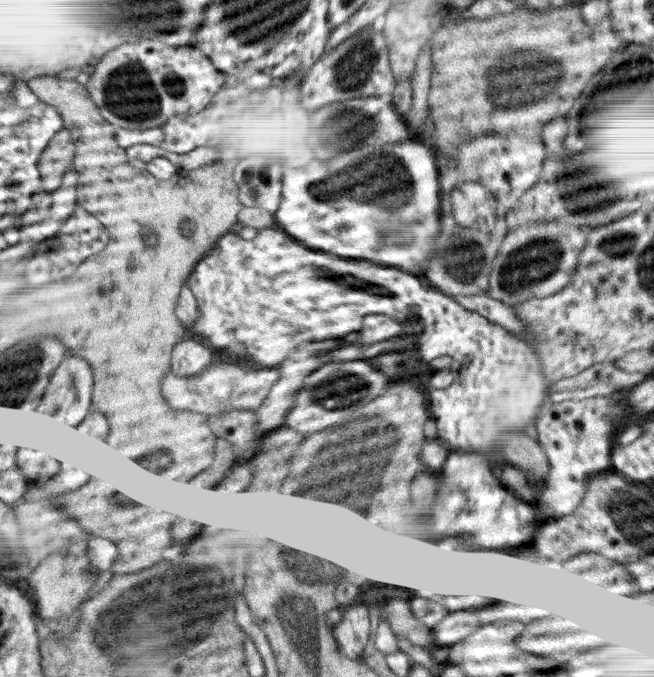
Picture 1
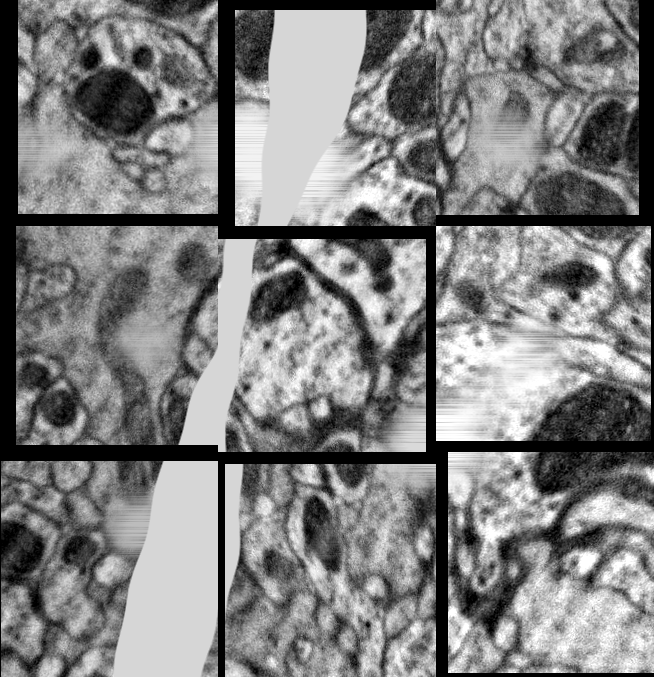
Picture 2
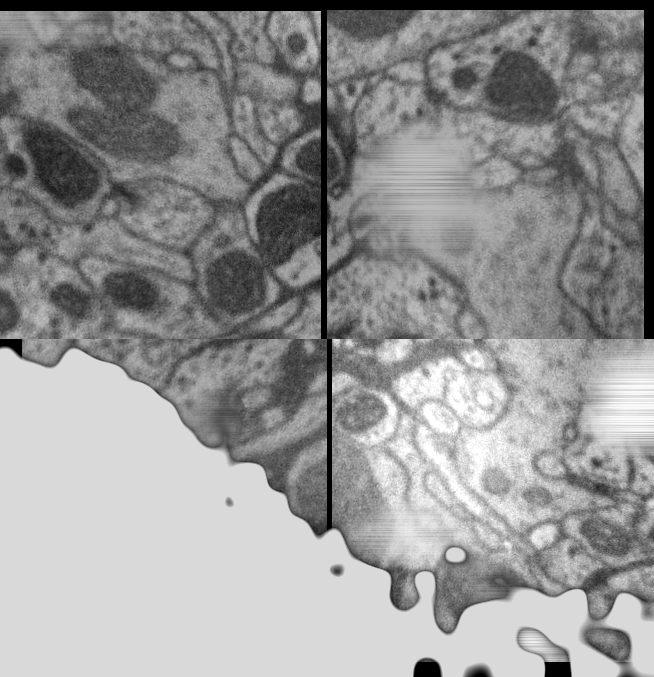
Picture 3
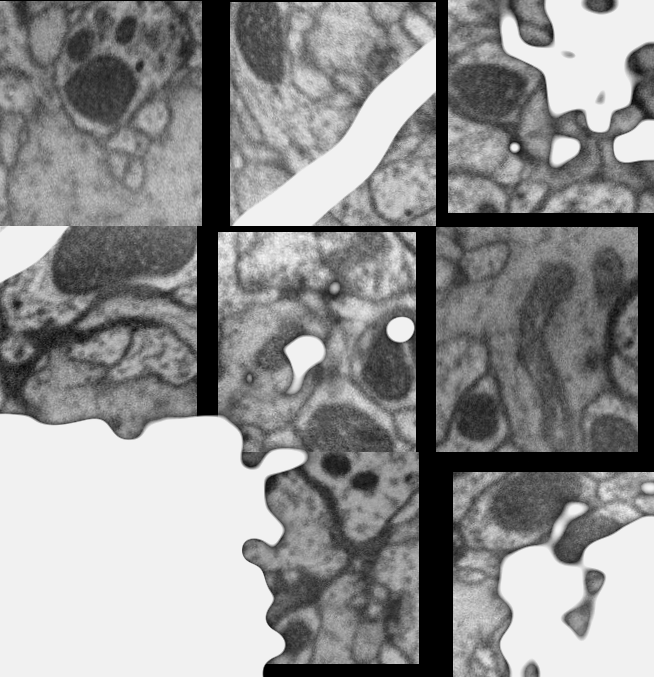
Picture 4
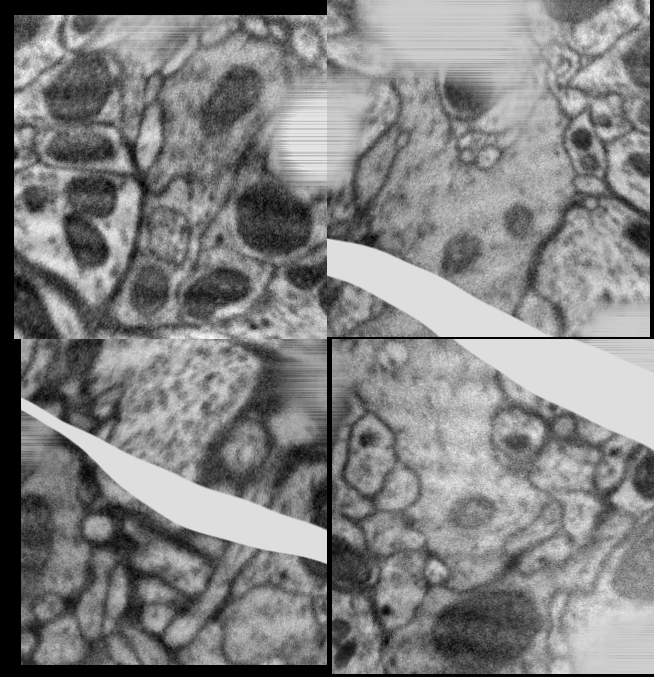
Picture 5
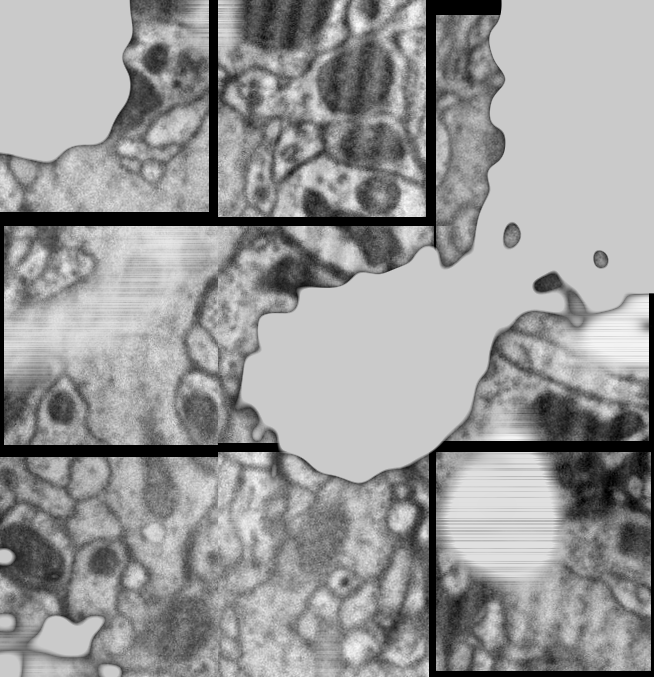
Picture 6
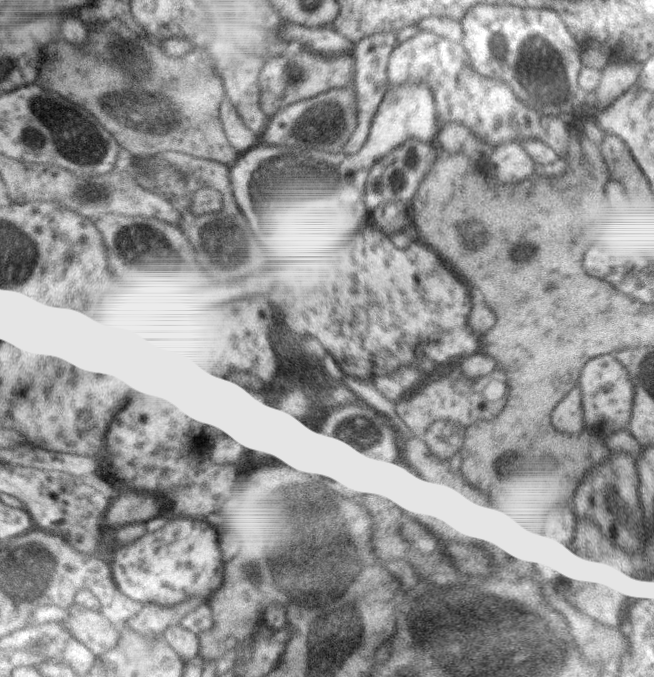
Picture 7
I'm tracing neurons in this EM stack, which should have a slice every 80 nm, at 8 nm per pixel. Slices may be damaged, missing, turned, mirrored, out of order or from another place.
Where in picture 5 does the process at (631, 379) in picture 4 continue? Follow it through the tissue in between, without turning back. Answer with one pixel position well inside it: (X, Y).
(540, 317)

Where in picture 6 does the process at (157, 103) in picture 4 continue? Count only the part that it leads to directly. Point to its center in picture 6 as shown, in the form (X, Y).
(176, 127)

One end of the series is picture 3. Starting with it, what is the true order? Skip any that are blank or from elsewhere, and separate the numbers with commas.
3, 7, 1, 5, 6, 2, 4

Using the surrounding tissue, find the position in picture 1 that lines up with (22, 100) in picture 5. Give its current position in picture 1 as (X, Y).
(303, 86)

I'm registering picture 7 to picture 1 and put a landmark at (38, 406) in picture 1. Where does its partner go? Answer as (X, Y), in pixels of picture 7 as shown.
(627, 388)

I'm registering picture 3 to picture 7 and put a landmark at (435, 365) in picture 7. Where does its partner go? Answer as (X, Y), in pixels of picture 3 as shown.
(426, 346)

